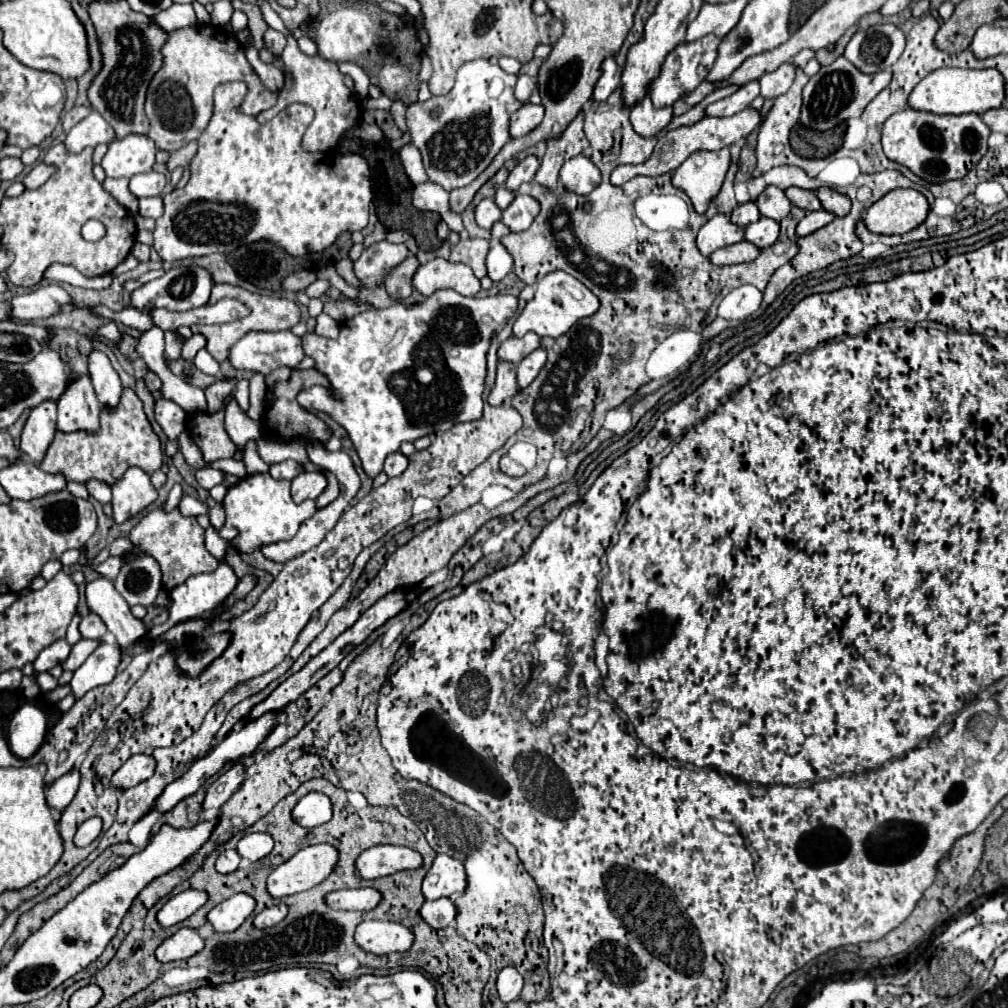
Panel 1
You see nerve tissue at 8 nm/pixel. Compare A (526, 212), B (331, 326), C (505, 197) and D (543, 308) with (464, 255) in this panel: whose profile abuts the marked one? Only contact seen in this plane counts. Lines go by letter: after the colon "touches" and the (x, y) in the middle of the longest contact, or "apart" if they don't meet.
A: apart
B: apart
C: apart
D: apart

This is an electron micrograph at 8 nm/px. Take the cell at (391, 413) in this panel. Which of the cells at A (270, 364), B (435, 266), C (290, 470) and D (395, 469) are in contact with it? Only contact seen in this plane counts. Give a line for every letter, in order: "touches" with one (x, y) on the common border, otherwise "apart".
A: touches (302, 347)
B: touches (453, 290)
C: apart
D: touches (387, 456)

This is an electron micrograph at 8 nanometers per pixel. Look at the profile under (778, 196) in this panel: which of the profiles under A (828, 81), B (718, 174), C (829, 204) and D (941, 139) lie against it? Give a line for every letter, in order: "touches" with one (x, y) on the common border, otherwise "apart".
A: apart
B: apart
C: apart
D: apart

